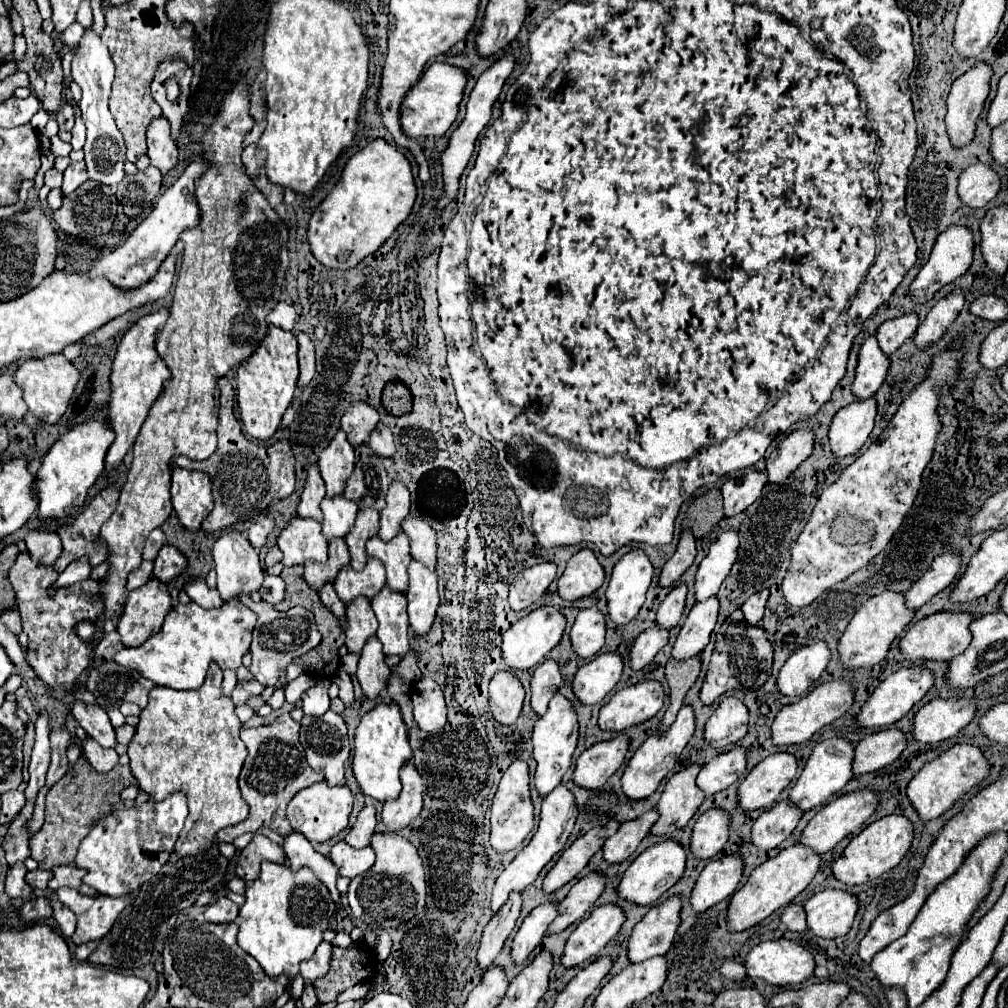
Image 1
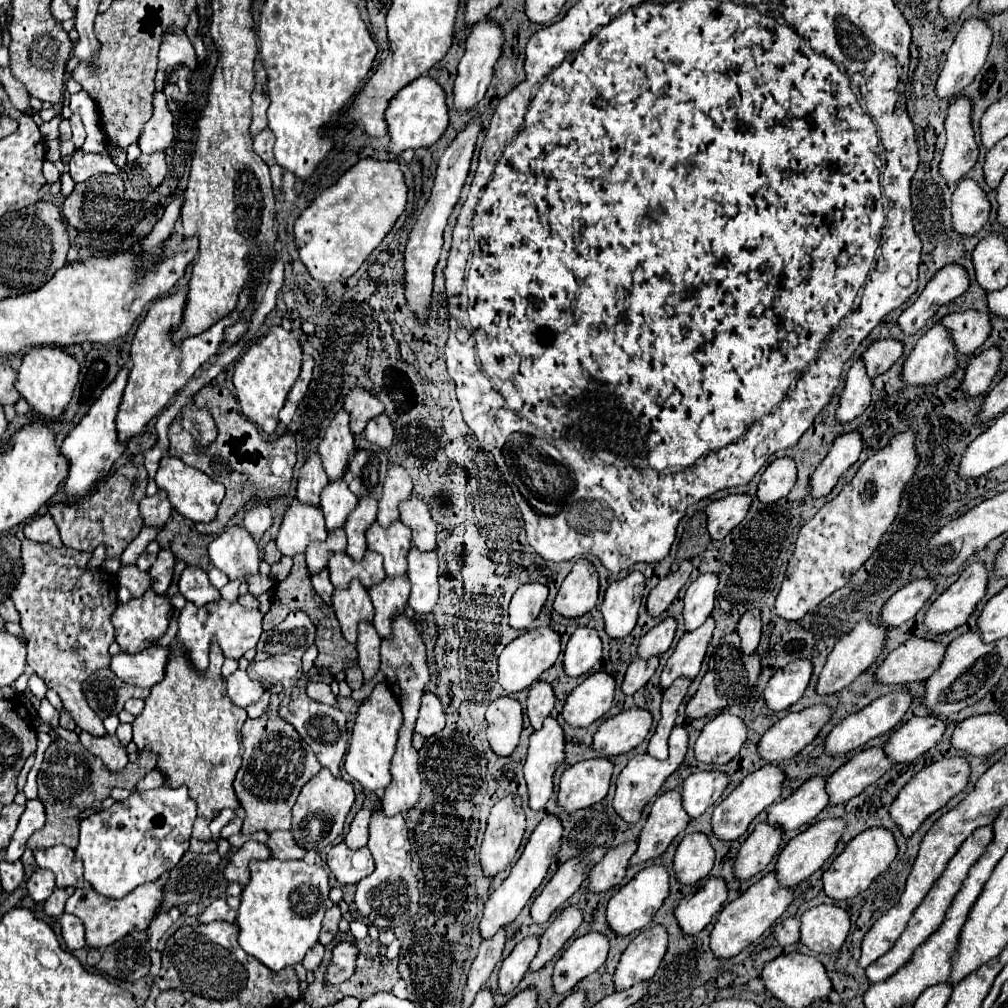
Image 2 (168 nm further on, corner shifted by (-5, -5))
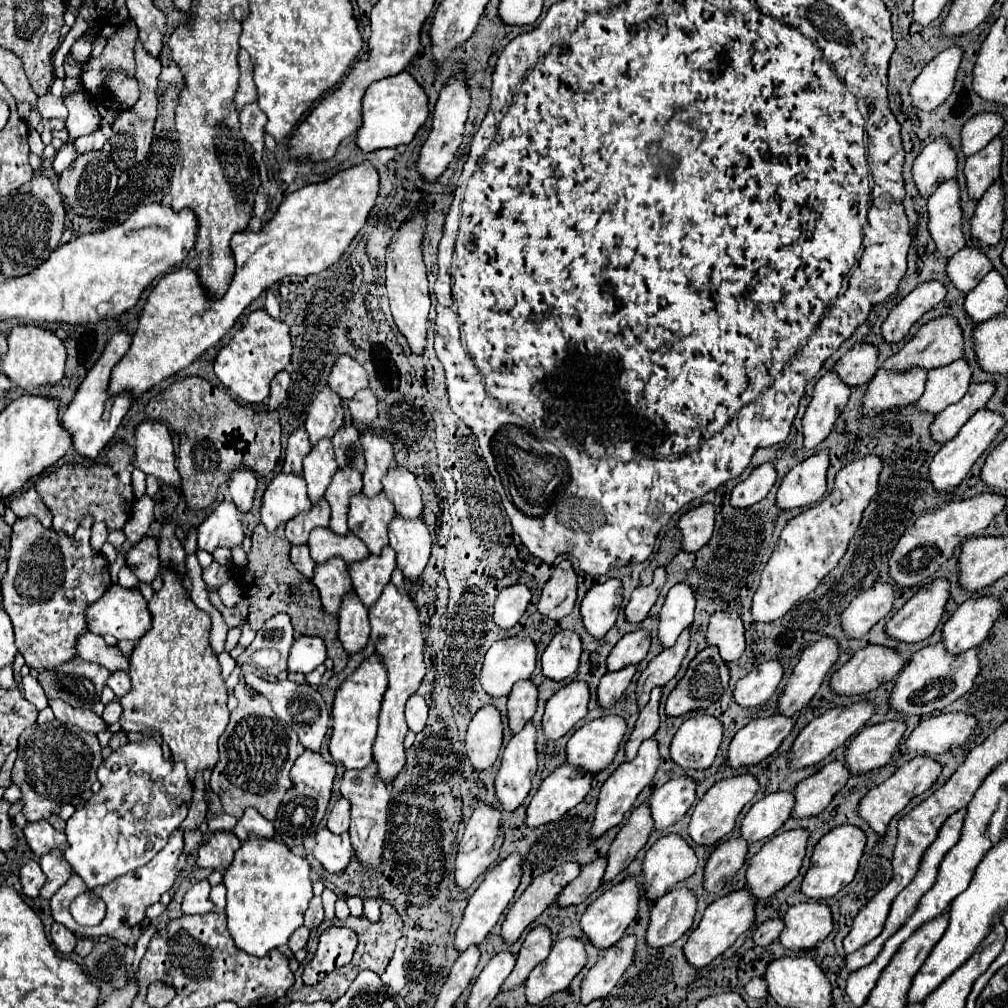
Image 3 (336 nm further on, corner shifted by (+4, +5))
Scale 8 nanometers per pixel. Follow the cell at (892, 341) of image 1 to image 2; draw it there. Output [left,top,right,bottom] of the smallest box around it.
[865,339,903,377]

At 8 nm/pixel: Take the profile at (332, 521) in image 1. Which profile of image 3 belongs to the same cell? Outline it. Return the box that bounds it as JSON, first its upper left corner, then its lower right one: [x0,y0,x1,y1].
[304,439,338,503]

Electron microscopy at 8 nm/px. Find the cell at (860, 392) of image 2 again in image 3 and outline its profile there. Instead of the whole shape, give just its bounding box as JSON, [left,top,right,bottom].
[802,373,850,451]

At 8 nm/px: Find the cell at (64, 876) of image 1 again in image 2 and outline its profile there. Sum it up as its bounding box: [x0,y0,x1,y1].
[35,845,91,889]

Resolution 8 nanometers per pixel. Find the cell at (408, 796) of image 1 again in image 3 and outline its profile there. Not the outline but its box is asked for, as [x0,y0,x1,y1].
[368,583,424,781]

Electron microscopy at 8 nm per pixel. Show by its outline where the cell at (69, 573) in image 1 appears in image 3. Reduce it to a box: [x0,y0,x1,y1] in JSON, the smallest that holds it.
[90,523,108,551]

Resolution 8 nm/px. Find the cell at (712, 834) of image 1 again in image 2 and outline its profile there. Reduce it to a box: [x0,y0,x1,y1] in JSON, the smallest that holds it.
[675,833,715,885]

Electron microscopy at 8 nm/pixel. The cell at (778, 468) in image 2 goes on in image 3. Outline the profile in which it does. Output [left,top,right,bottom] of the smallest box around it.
[730,463,776,509]

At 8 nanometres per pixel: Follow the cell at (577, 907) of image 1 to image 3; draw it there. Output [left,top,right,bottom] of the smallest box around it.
[502,925,552,991]

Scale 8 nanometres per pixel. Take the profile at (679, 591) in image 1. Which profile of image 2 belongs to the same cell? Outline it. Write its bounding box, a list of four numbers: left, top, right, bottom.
[639,617,677,659]

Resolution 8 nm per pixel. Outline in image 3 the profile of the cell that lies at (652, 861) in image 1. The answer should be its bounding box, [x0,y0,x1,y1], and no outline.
[580,879,638,949]

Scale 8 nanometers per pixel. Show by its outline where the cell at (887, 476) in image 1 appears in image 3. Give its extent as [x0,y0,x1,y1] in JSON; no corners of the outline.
[752,455,880,623]

